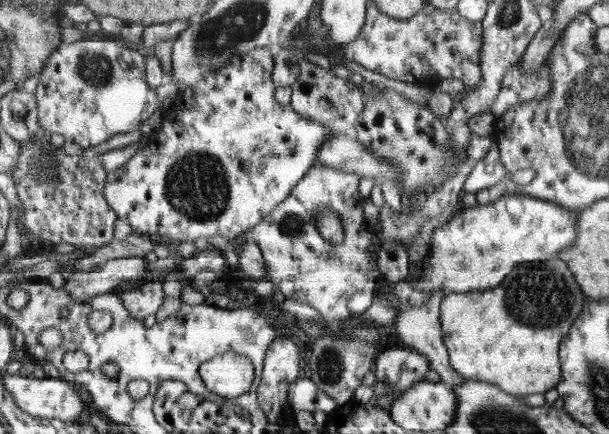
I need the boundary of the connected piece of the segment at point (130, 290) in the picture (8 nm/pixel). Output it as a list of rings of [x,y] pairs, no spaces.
[[[147,281],[143,285],[128,285],[119,295],[125,307],[139,320],[156,315],[166,300],[163,282]]]

